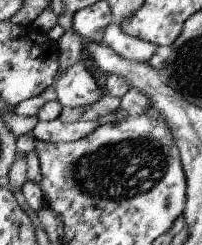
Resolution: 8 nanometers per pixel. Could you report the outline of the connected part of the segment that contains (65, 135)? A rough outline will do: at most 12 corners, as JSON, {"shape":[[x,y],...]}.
{"shape":[[37,121],[31,134],[42,142],[74,142],[94,121]]}

